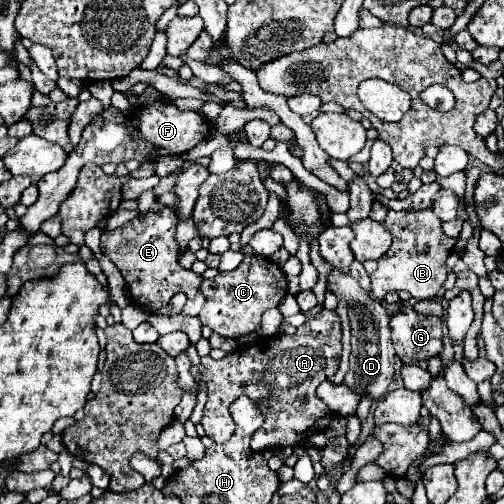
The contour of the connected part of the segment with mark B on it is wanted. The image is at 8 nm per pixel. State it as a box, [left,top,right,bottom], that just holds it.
[370,208,456,300]

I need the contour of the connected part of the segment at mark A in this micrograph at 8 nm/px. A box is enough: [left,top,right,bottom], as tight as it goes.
[202,310,342,452]

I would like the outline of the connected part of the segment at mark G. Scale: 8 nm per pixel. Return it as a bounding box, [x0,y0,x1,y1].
[390,304,442,364]

